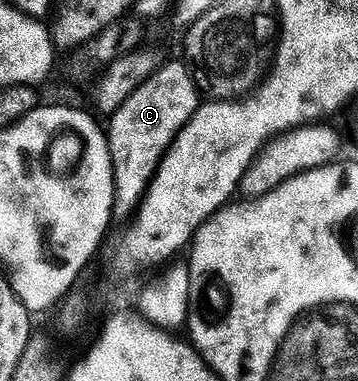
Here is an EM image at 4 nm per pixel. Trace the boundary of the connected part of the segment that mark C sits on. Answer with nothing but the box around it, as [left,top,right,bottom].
[107,63,203,217]

